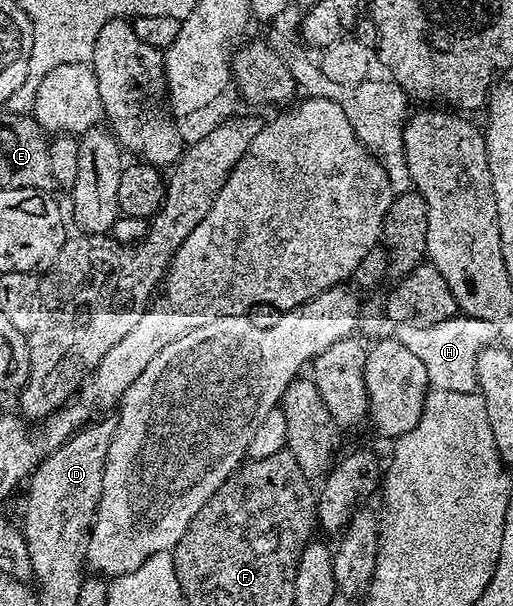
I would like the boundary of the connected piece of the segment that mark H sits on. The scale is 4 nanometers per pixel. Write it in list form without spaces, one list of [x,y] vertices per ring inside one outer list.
[[[457,314],[436,325],[412,325],[399,323],[393,328],[393,338],[405,345],[428,369],[428,381],[435,391],[468,393],[477,388],[476,361],[481,351],[495,342],[496,332],[488,321],[480,321],[471,315]]]

